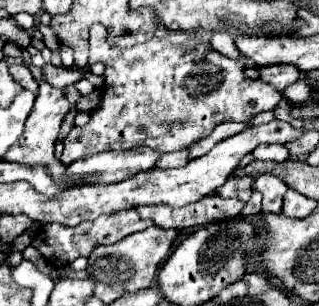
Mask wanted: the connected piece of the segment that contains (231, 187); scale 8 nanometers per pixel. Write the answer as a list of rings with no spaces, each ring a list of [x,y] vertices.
[[[229,176],[227,182],[217,190],[217,194],[221,198],[237,198],[237,200],[247,202],[251,198],[251,190],[253,190],[253,178],[251,176],[243,176],[243,178]]]

